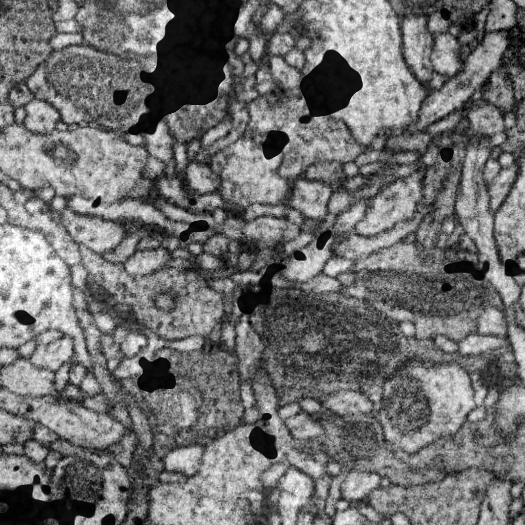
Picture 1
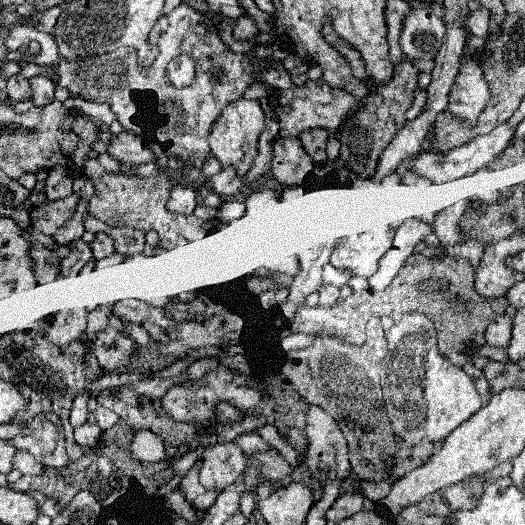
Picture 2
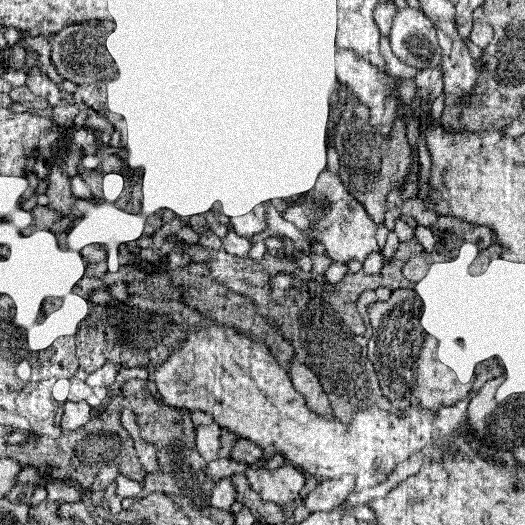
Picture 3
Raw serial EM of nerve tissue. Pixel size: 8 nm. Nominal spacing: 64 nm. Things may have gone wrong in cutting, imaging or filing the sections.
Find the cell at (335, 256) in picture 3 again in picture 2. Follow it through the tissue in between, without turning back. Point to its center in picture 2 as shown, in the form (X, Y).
(366, 240)

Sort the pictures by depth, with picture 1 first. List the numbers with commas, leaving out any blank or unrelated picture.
1, 2, 3

